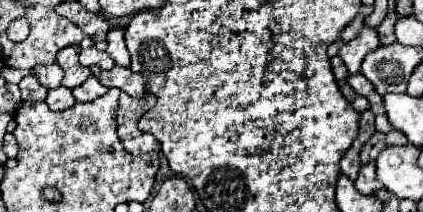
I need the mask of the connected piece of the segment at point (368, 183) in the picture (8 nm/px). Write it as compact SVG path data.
M367 164L361 168L359 178L355 180L355 188L365 196L375 194L377 190L383 190L383 184L375 178L375 164Z

